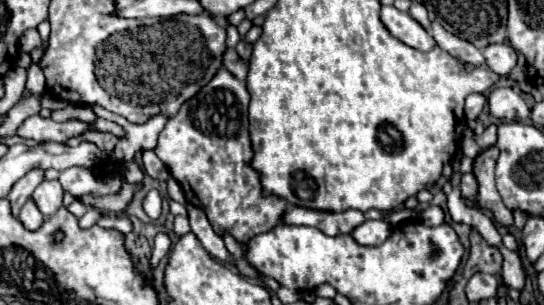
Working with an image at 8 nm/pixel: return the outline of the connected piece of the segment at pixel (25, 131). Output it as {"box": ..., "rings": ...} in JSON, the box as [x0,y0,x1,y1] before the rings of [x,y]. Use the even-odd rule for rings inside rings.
{"box":[18,114,90,142],"rings":[[[38,114],[26,118],[24,124],[18,128],[18,136],[32,138],[36,142],[66,142],[84,132],[90,132],[88,122],[74,118],[66,122],[54,122],[52,118],[42,118]]]}

